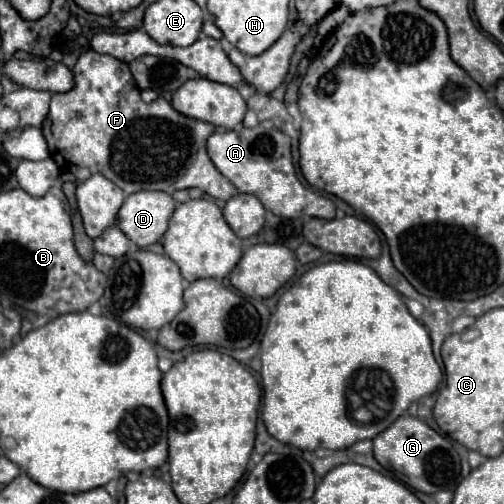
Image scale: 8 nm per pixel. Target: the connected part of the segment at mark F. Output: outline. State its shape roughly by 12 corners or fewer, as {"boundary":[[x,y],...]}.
{"boundary":[[91,48],[51,96],[51,158],[125,194],[237,188],[213,124],[145,104],[129,66]]}

